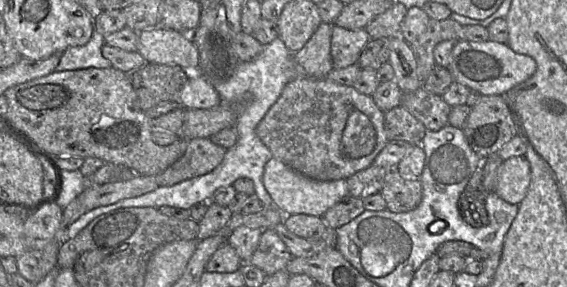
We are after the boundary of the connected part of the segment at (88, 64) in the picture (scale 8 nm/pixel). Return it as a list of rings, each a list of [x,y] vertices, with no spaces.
[[[93,28],[89,42],[83,46],[67,48],[54,71],[112,67],[111,62],[102,55],[101,50],[104,43],[104,36]]]

